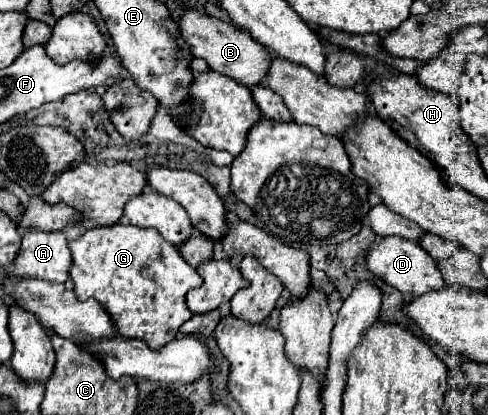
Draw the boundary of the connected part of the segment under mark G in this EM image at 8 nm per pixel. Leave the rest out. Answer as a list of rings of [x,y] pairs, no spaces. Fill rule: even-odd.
[[[110,225],[110,227],[94,227],[84,231],[78,239],[68,243],[74,265],[70,269],[70,279],[74,281],[74,293],[78,299],[86,301],[94,297],[108,315],[114,319],[114,327],[122,337],[138,337],[144,339],[154,351],[170,343],[180,325],[186,323],[192,313],[186,307],[186,293],[190,289],[196,289],[202,285],[202,277],[196,273],[194,267],[190,267],[178,249],[162,239],[162,235],[154,229],[138,229],[134,225]]]

